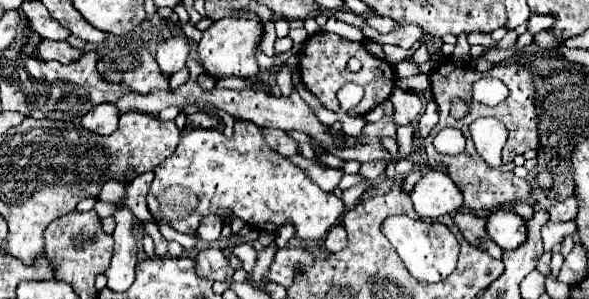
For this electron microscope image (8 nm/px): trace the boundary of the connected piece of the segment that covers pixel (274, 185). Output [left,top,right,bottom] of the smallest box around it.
[147,121,343,245]

